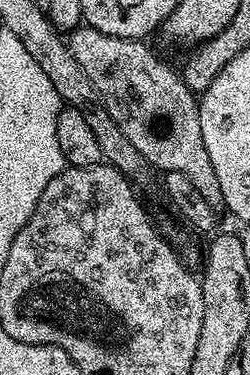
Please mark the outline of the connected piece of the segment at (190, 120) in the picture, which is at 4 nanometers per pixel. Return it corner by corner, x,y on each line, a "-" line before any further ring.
78,27
68,34
67,44
71,55
79,59
79,67
87,71
91,83
105,100
107,111
111,111
111,119
127,135
128,141
135,146
135,151
143,155
143,159
153,168
161,169
162,174
179,171
179,175
191,179
195,187
199,187
199,195
217,207
222,204
219,191
219,179
215,175
215,167
211,167
211,158
207,156
207,147
203,147
203,130
199,128
198,98
186,87
181,74
165,61
157,58
157,53
144,40
135,37
112,37
97,29

